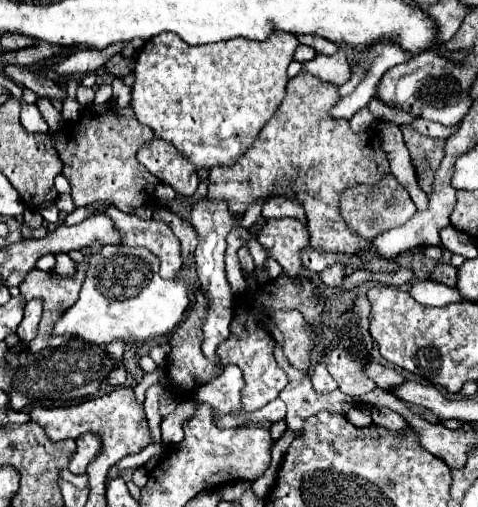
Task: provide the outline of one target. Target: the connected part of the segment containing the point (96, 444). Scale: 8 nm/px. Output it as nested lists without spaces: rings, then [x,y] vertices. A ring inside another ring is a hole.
[[[82,435],[80,439],[76,439],[76,453],[70,461],[70,471],[74,475],[82,475],[86,473],[86,467],[92,459],[96,459],[96,455],[100,453],[100,439],[96,439],[96,435]]]

